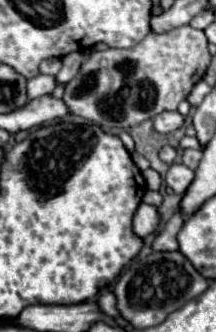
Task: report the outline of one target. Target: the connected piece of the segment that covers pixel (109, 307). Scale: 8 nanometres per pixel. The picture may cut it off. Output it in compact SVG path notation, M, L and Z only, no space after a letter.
M106 292L106 294L102 294L102 296L98 298L98 306L100 306L100 310L102 310L104 314L108 314L108 316L118 316L118 310L116 310L116 296L114 296L114 292Z

